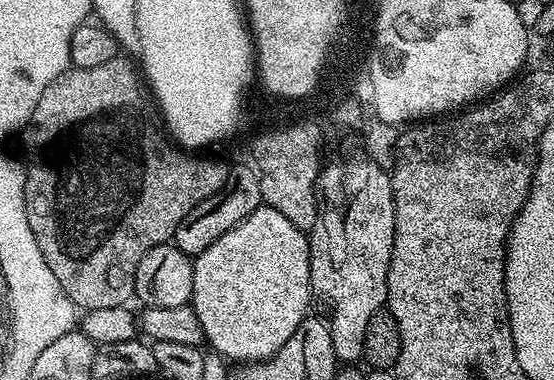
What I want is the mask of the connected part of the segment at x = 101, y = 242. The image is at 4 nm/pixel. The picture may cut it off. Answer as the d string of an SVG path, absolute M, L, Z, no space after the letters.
M118 57L94 67L62 71L60 77L52 79L47 89L43 89L27 124L27 221L63 293L74 308L82 312L126 306L137 290L137 266L141 258L160 243L170 242L179 221L183 221L199 201L218 191L227 174L226 164L196 159L193 156L196 154L170 142L159 127L157 132L153 124L154 108L148 98L141 99L143 79L134 67L124 57Z

